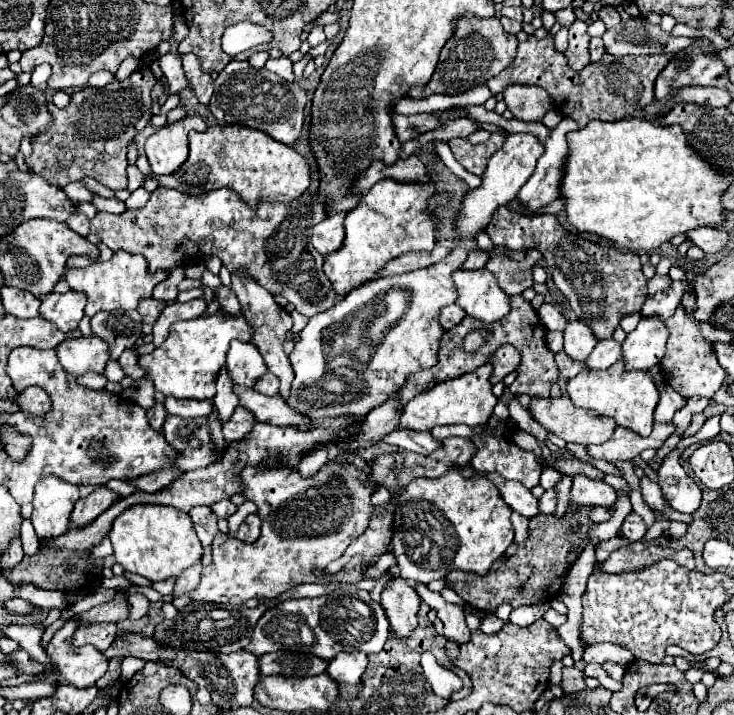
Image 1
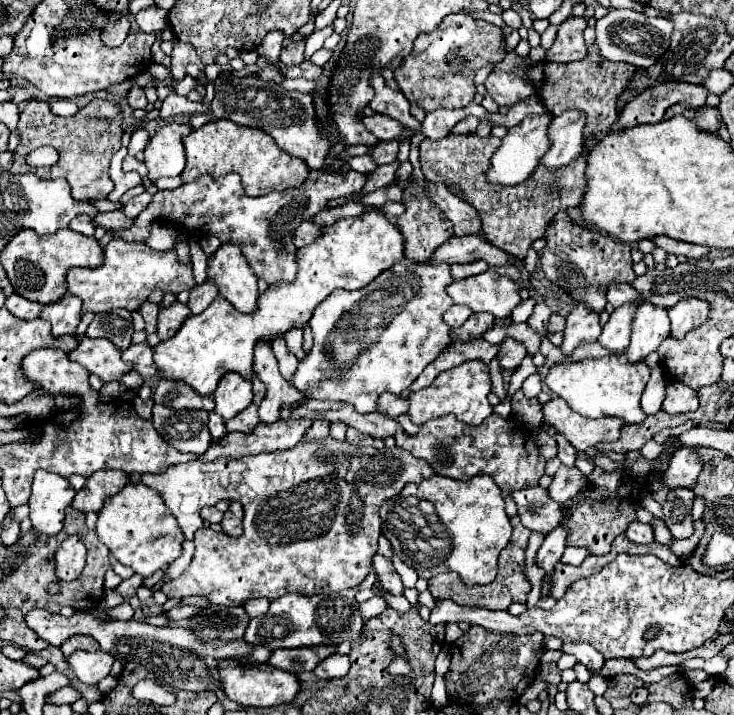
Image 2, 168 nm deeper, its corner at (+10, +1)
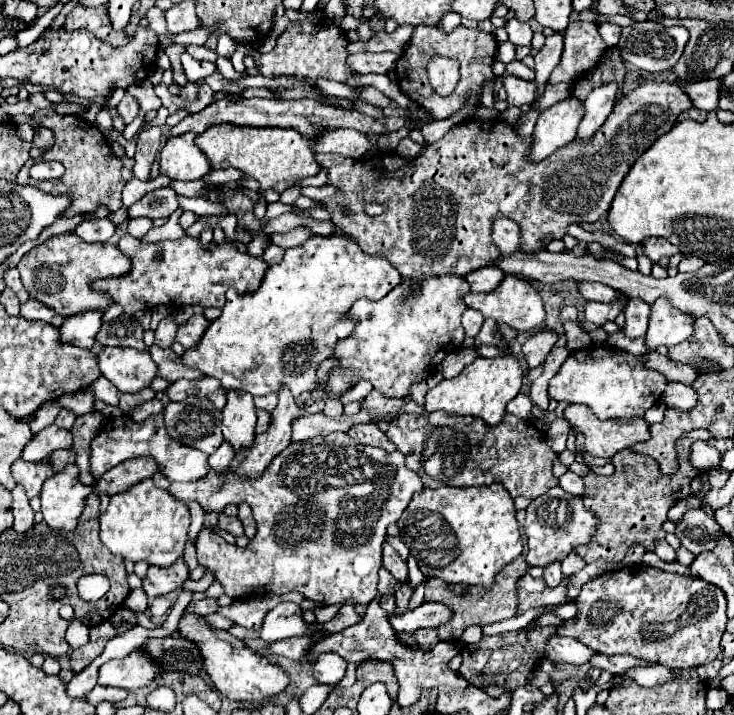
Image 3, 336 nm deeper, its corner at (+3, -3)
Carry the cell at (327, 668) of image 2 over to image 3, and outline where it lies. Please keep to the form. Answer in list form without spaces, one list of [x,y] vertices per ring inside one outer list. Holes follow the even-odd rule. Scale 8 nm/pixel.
[[[324,653],[314,663],[314,677],[322,685],[336,685],[346,673],[346,661],[336,653]]]

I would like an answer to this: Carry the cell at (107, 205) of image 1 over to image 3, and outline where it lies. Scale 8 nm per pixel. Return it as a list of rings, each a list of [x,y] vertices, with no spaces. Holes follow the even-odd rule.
[[[172,181],[170,183],[170,187],[178,193],[178,195],[188,195],[188,197],[196,197],[204,187],[208,187],[208,185],[204,185],[202,181],[186,181],[186,183],[182,183],[182,181]]]

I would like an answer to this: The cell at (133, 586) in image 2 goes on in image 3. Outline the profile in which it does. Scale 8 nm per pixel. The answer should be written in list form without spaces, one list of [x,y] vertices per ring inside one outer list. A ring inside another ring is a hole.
[[[178,559],[172,567],[148,567],[146,577],[142,579],[142,589],[146,591],[148,599],[156,599],[160,595],[166,595],[174,589],[178,589],[188,579],[188,567],[182,559]]]

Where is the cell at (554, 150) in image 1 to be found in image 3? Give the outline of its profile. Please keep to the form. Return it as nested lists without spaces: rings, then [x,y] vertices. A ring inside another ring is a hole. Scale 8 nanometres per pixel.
[[[616,83],[602,85],[594,89],[586,101],[584,101],[584,117],[578,125],[576,139],[592,139],[598,127],[608,119],[614,107],[614,97],[616,97]]]

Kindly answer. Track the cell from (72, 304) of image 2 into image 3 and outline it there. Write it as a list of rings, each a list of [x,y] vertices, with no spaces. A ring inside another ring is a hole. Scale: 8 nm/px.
[[[84,311],[64,319],[60,327],[60,341],[90,349],[102,325],[102,311]]]

